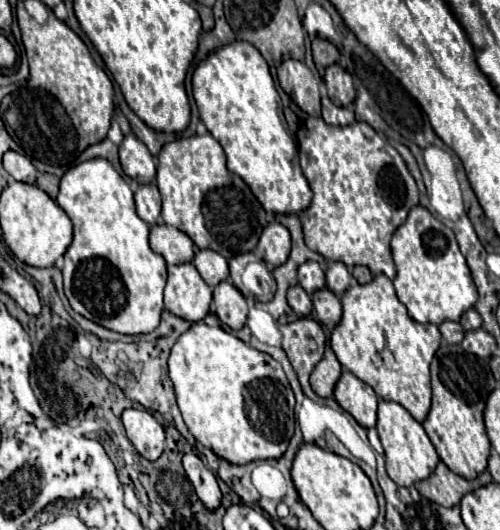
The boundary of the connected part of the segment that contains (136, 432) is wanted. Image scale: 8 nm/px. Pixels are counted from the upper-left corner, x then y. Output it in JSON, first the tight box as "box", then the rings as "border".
{"box":[122,408,164,460],"border":[[[128,408],[122,412],[122,424],[126,428],[128,440],[134,444],[140,456],[146,460],[160,458],[164,450],[164,428],[150,412]]]}

